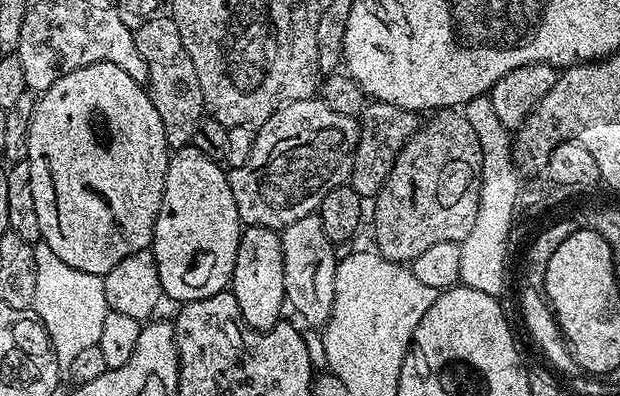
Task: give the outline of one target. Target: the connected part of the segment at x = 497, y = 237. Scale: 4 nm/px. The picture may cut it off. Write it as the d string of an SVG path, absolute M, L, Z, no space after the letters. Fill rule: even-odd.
M489 96L471 99L463 112L467 123L475 130L481 148L481 190L479 191L479 215L475 215L475 227L467 239L459 242L460 284L475 291L483 291L495 298L505 289L505 268L509 265L509 232L513 229L513 216L519 212L519 198L523 192L522 174L513 160L513 144L510 130L499 123L495 107L491 107Z

